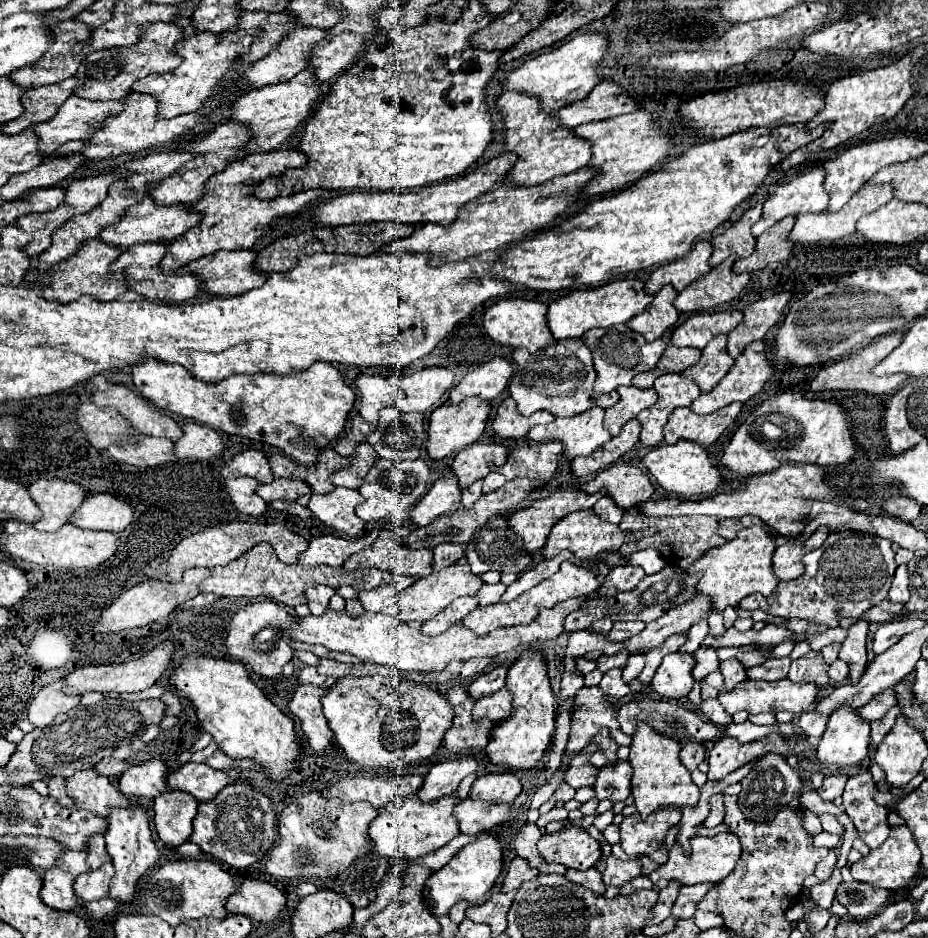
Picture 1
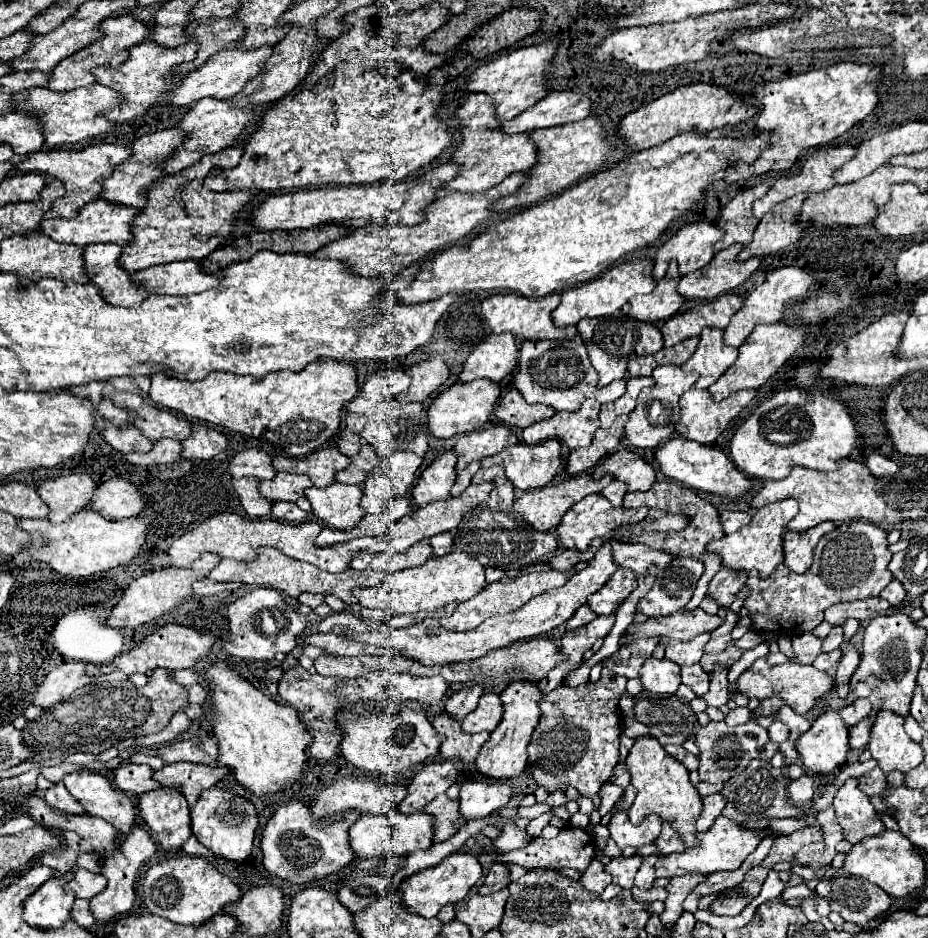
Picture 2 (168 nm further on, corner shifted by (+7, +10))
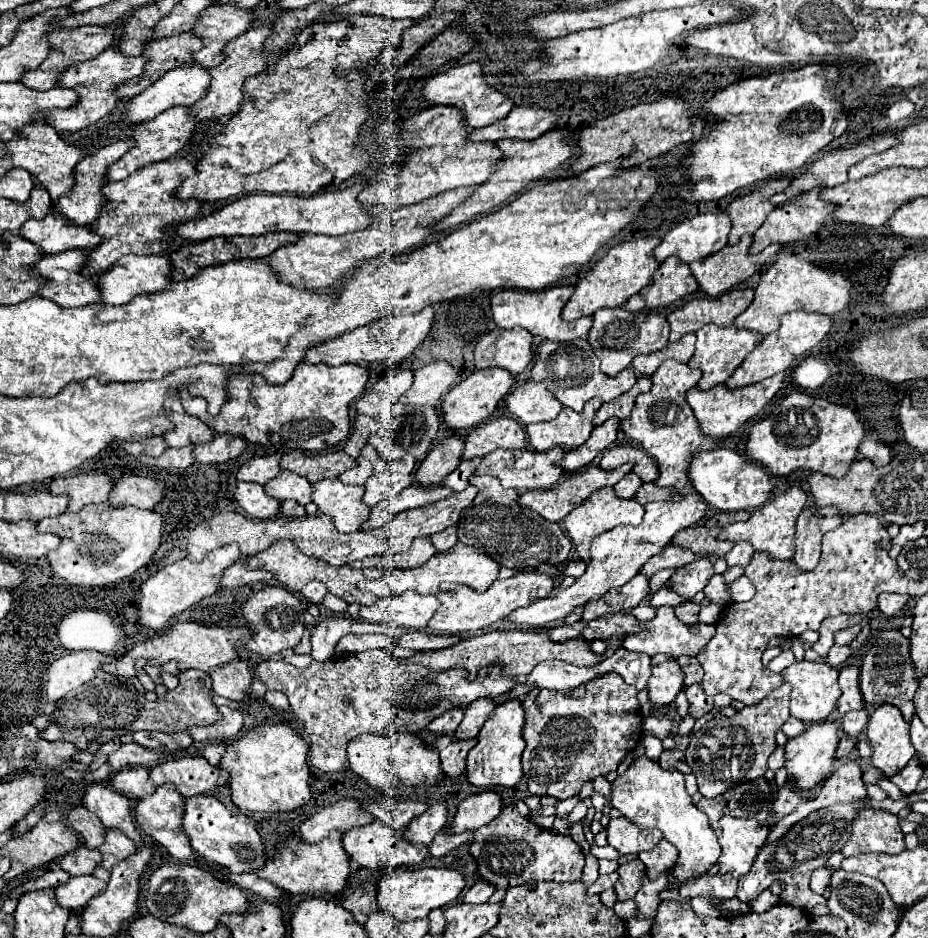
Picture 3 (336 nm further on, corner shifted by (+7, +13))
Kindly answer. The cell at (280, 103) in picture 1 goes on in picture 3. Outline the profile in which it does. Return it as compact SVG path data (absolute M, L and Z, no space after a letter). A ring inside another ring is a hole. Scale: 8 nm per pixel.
M173 107L173 109L157 115L151 121L137 123L135 131L131 135L135 145L125 153L125 157L121 157L119 161L115 161L109 167L109 171L105 173L105 181L121 181L121 179L129 177L133 171L141 169L143 165L169 159L173 153L177 153L185 145L185 141L191 139L193 131L195 131L195 121L193 121L193 117L189 119L189 107Z

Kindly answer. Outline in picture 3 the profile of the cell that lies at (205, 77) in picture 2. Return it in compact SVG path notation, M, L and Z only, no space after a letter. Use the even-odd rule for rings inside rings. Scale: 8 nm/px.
M185 65L185 67L177 67L169 73L165 73L163 77L157 79L157 83L149 85L143 93L135 95L133 99L127 101L125 111L121 113L121 121L123 123L141 123L147 119L157 117L159 113L177 107L177 105L193 105L195 101L199 101L199 97L205 95L205 89L209 87L209 73L207 69L199 67L199 65Z

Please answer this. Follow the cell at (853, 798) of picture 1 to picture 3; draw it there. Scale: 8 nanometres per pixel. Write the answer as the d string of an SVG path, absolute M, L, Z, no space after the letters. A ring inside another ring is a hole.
M863 809L857 813L857 821L853 821L853 831L841 853L845 857L861 855L861 853L887 853L897 855L905 851L903 831L899 827L899 819L889 813Z

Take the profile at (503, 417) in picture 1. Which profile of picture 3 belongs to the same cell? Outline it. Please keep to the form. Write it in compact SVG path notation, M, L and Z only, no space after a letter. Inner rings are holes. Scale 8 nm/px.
M527 381L519 385L513 393L509 393L507 409L517 417L519 423L529 425L555 419L563 405L555 399L553 393L549 393L545 383Z

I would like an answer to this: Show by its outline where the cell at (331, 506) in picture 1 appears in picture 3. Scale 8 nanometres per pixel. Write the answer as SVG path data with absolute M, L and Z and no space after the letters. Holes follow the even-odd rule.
M323 479L313 485L313 503L333 517L339 533L355 533L369 519L371 507L363 503L363 487L349 487L339 479Z

